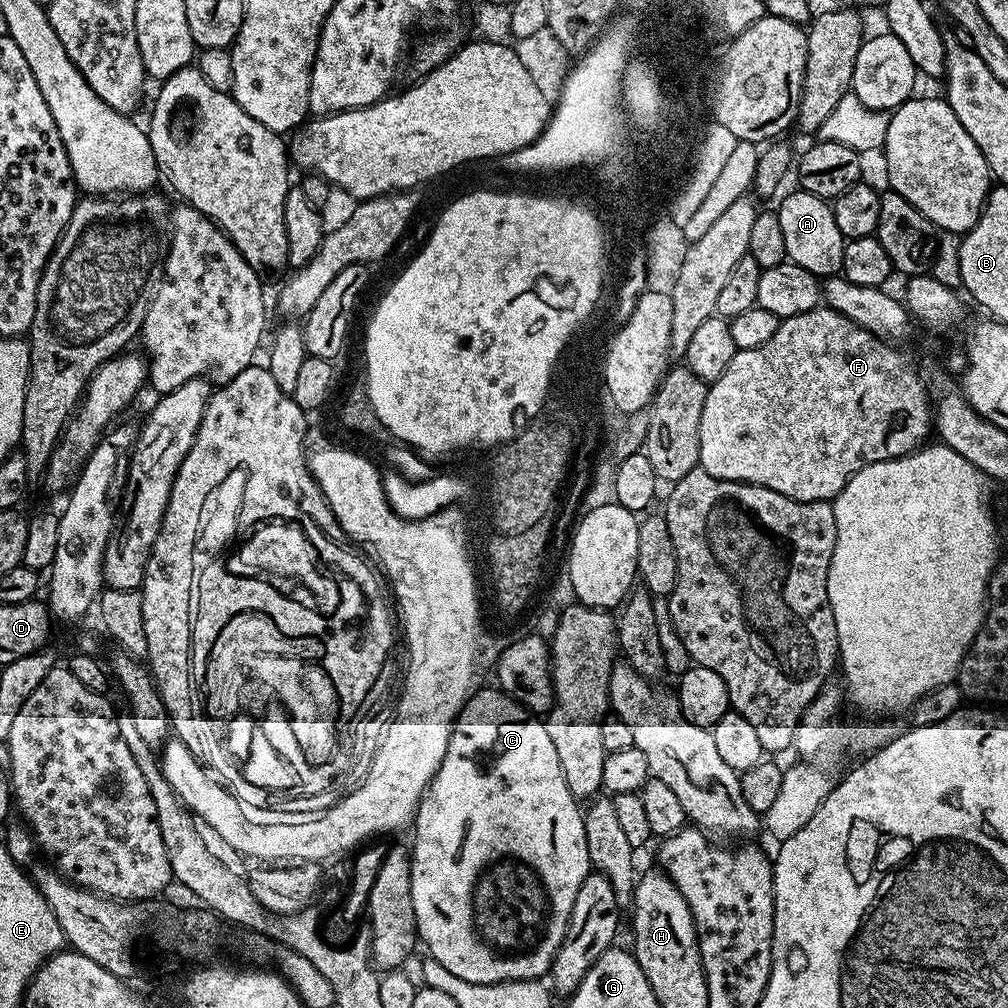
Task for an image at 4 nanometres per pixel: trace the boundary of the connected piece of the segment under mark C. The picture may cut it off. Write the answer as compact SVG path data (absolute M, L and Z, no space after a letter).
M491 687L484 688L481 692L473 691L456 715L446 754L434 778L429 782L428 789L420 797L420 803L416 805L416 841L410 844L410 894L419 939L428 947L427 955L441 963L450 974L475 984L501 984L507 980L539 980L547 977L567 934L575 895L590 873L582 808L576 797L570 794L566 778L562 778L562 766L558 766L558 753L554 751L554 742L550 742L547 723L522 707L517 700L504 695L499 687Z

